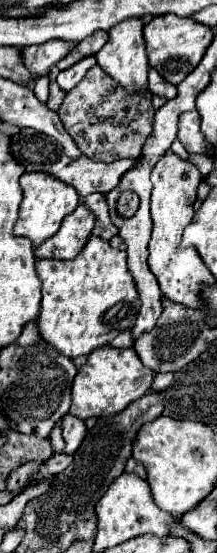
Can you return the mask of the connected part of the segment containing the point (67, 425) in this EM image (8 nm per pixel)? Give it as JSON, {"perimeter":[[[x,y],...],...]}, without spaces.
{"perimeter":[[[69,414],[69,416],[63,418],[61,424],[63,424],[63,440],[65,440],[63,454],[73,454],[79,448],[81,440],[85,438],[85,432],[87,432],[85,422]]]}

